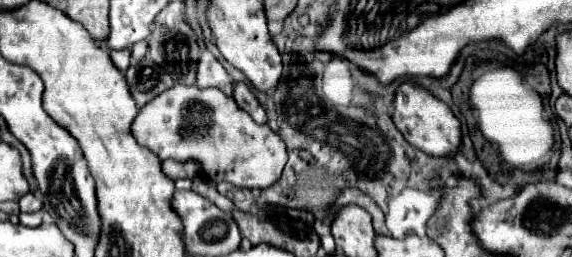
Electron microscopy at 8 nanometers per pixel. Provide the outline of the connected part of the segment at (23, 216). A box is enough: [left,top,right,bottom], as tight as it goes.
[19,208,44,227]

